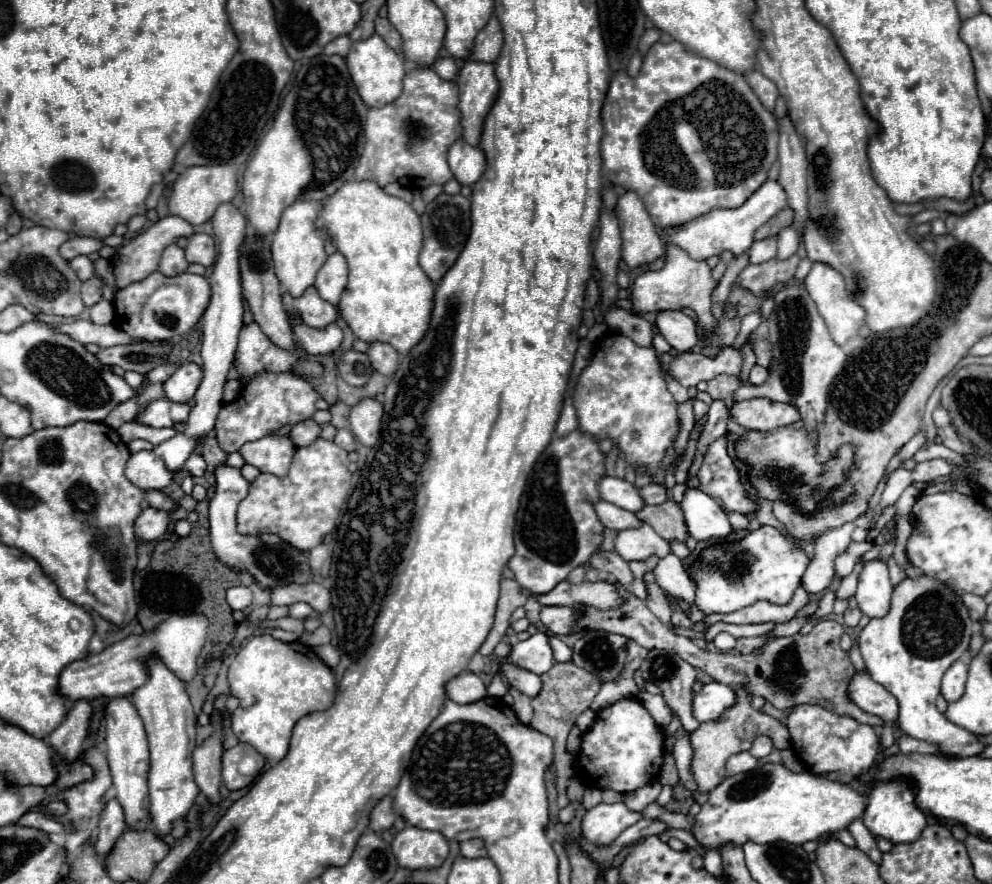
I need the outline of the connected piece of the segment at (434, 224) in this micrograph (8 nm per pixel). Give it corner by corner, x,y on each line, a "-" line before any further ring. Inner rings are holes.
440,194
434,202
426,206
422,214
422,230
424,230
424,244
420,252
420,266
432,280
432,284
440,284
444,274
456,262
458,254
462,252
468,232
470,232
470,200
462,194

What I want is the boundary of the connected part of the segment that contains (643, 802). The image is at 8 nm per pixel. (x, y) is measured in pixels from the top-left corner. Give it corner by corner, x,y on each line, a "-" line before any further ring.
654,782
650,786
644,786
642,790
636,790
634,794
624,794
624,804
632,810
632,812
642,812
648,804
652,804
656,800
656,796
660,794
660,782

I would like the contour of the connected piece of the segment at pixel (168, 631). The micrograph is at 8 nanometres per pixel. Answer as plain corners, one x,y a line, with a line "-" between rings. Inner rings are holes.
202,614
176,616
162,622
162,626
144,634
130,634
128,638
104,648
98,654
88,654
82,660
68,664
58,678
58,694
68,702
76,700
96,700
96,698
114,698
114,694
132,694
142,682
146,682
146,668
140,662
142,658
156,654
162,662
178,674
184,682
190,682
196,674
196,658
204,646
208,630
208,620

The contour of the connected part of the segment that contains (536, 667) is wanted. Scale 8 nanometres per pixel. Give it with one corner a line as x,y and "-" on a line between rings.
536,632
524,642
512,646
510,660
534,674
544,674
554,666
554,652
546,632

